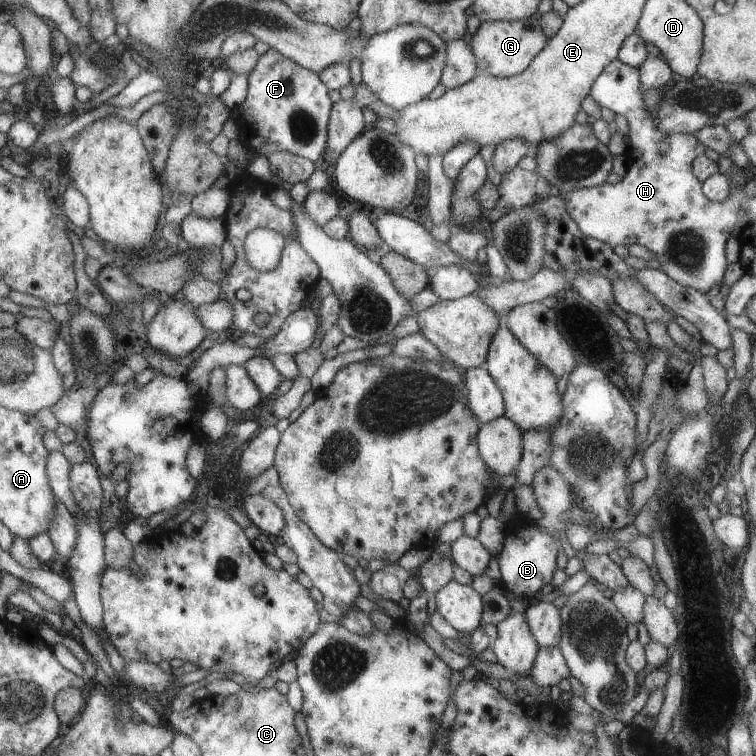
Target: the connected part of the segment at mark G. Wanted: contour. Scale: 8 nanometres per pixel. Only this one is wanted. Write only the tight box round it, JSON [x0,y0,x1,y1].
[470,18,549,79]

